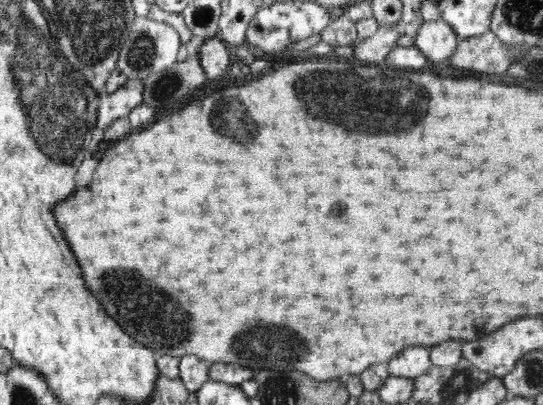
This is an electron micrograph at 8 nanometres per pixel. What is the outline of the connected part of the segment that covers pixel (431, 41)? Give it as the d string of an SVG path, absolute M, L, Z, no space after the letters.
M443 18L423 22L413 39L421 54L433 63L449 60L458 44L455 31Z

